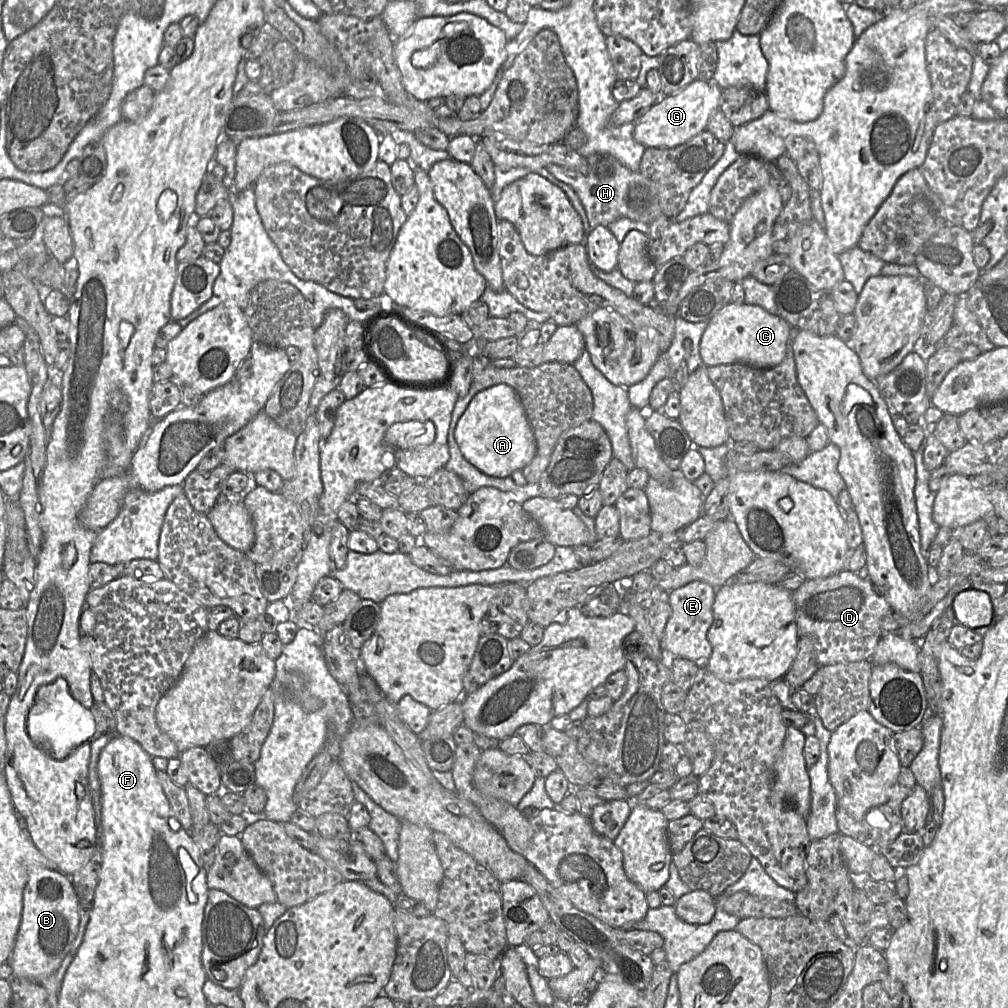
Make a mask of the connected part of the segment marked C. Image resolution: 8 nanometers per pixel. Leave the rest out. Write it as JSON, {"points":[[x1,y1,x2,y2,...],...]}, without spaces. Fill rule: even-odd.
{"points":[[730,302,708,320,699,345,703,366,741,363,758,369,774,368,785,358,791,328,778,314,770,314,761,306]]}

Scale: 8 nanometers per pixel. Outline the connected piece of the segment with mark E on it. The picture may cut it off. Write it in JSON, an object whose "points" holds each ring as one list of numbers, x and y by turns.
{"points":[[693,581,668,593,671,615,666,624,661,646,667,658,680,657,705,664,712,655,707,633,713,623,716,588,702,581]]}

